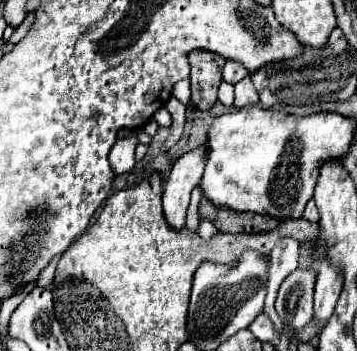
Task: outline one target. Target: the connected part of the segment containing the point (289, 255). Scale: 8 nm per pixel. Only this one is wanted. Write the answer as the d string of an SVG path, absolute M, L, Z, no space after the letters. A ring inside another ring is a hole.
M282 238L274 246L270 254L270 266L268 266L268 286L266 286L266 302L264 302L264 312L272 318L276 330L282 330L284 324L280 322L276 310L274 310L274 300L280 290L280 284L284 278L298 268L298 242L294 238Z

